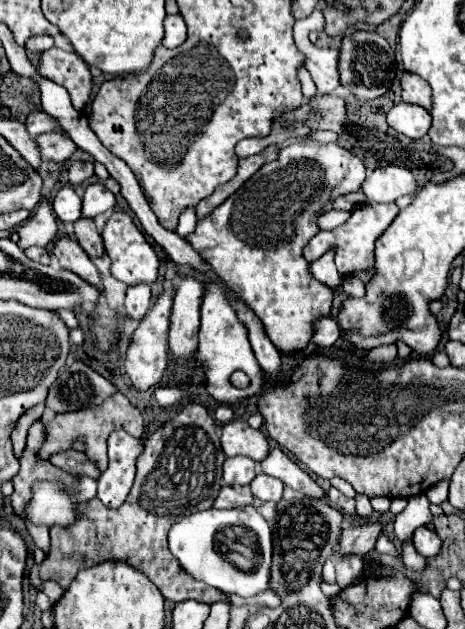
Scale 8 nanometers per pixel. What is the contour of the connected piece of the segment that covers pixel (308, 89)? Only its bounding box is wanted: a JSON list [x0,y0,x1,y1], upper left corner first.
[298,68,316,100]

